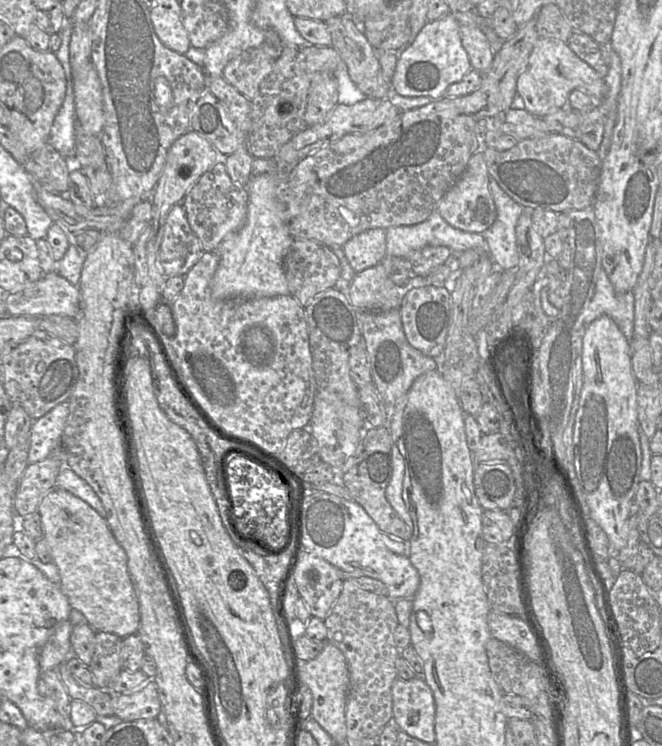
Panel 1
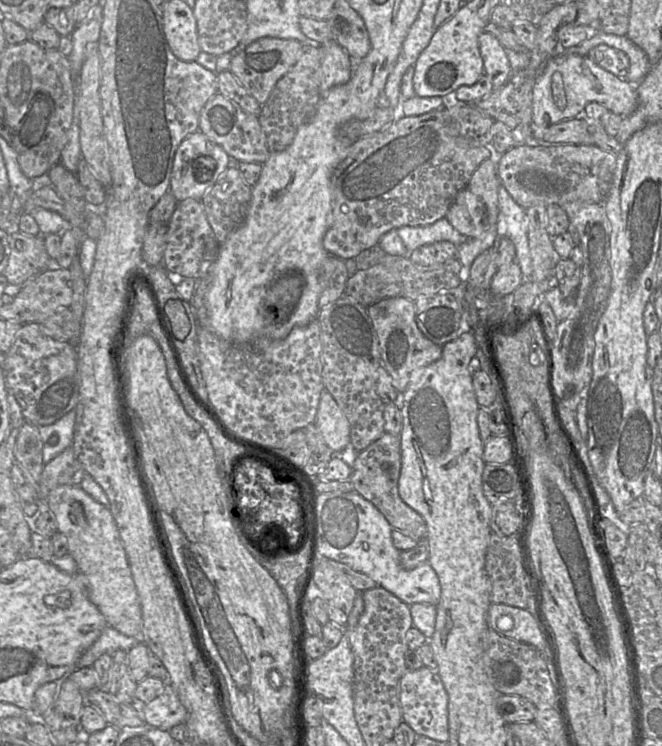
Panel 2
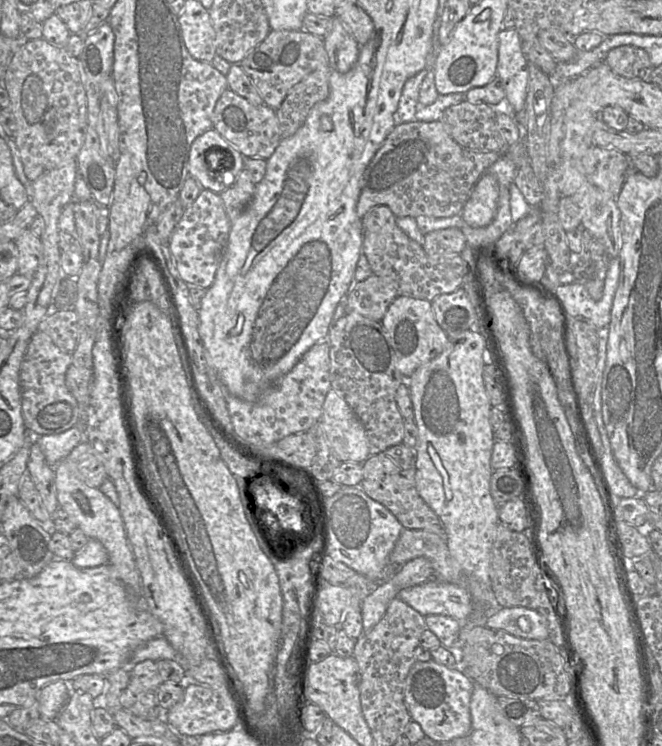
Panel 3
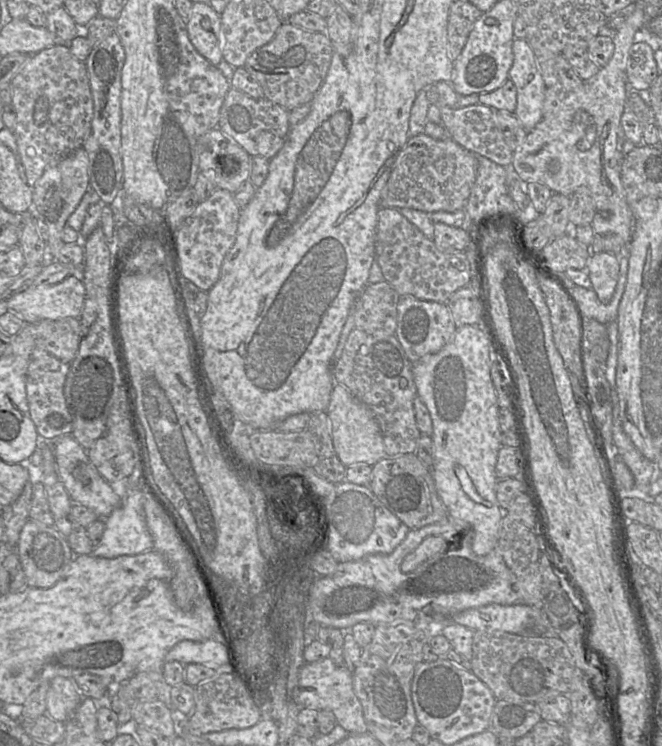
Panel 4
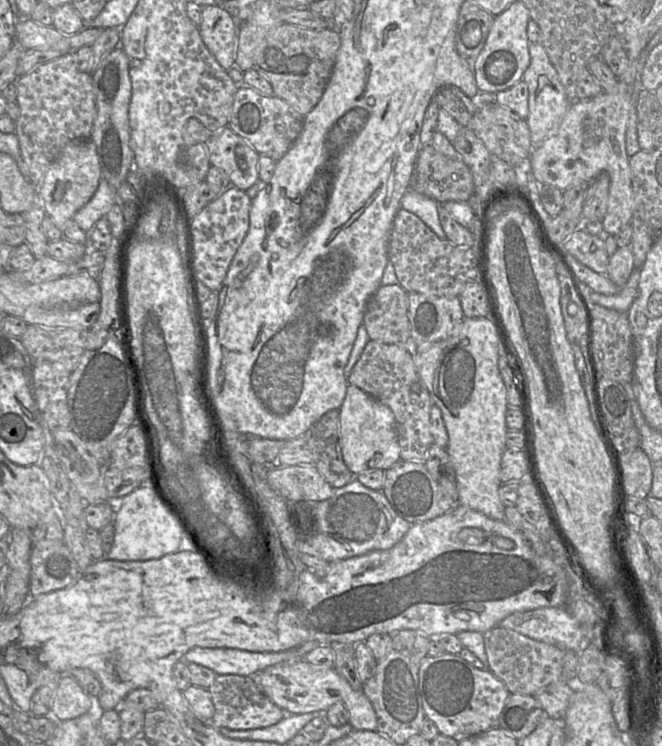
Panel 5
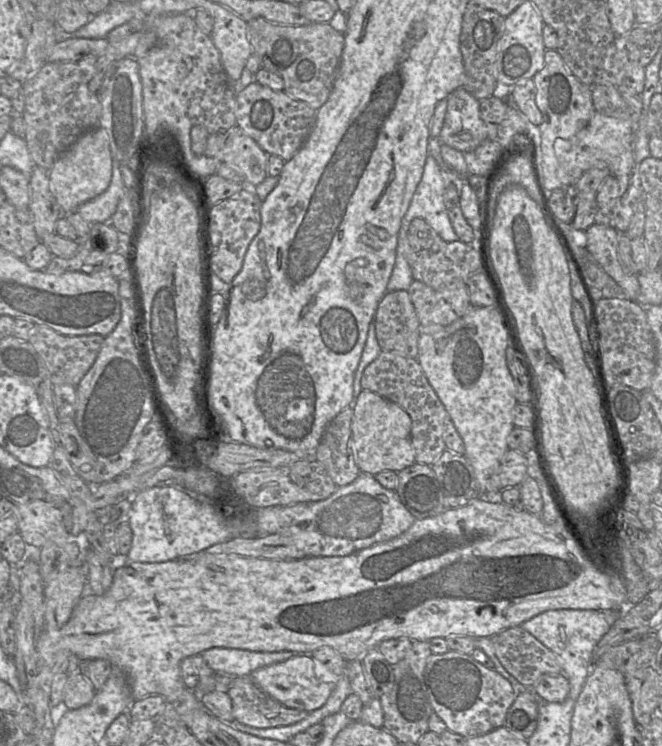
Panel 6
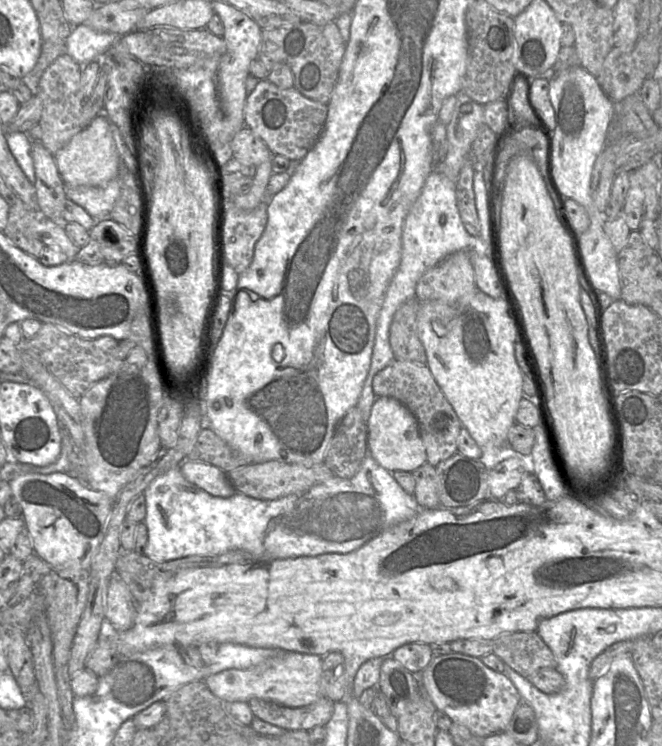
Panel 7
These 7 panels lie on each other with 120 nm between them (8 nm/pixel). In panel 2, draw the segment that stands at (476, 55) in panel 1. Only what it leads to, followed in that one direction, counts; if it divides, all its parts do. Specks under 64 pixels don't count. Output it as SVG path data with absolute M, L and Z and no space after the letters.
M487 31L480 34L478 42L485 74L491 78L494 89L502 87L513 73L506 49Z

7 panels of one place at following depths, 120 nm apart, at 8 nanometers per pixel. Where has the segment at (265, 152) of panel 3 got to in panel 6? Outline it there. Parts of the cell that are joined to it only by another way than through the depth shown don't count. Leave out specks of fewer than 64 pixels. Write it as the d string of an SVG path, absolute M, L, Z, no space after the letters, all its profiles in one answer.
M257 81L237 94L236 126L253 138L270 155L289 161L306 141L317 117L317 110L285 92L276 92Z

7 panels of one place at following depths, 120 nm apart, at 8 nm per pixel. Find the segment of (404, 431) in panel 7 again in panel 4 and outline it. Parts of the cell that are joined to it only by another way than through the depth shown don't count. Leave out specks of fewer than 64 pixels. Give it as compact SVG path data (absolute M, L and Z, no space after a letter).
M334 386L326 412L331 422L333 446L343 465L373 466L386 457L380 426L373 412L343 386Z

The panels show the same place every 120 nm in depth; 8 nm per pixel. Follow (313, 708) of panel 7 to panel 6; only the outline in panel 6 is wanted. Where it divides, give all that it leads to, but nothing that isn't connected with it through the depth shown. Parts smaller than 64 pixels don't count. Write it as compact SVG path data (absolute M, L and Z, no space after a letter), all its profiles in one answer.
M233 677L226 692L232 701L234 720L255 728L294 724L309 712L289 708L265 693L249 677Z

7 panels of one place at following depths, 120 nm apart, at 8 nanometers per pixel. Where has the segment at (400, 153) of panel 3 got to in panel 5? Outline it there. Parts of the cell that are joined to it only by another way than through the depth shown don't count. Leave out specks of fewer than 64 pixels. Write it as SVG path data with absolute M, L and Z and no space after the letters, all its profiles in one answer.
M432 144L421 146L415 162L410 188L439 204L448 201L468 201L474 193L473 176L461 158L451 158L437 151Z

